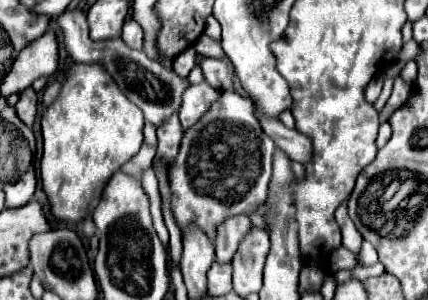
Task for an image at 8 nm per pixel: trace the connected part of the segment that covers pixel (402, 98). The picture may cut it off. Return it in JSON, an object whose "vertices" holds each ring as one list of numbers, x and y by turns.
{"vertices":[[400,76,394,80,394,90,392,90,392,94,390,94,390,98,386,100,386,104,384,104,384,108,382,108,382,120,388,120,390,118,390,114,398,108,398,106,402,106,406,100,408,100,408,96,410,96,410,92,412,92,412,86,410,84,406,84]]}

